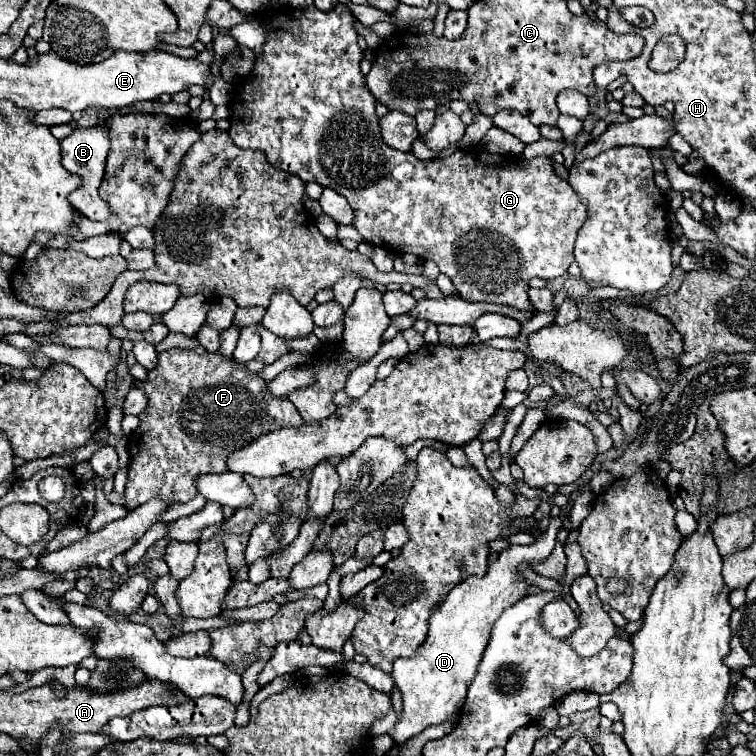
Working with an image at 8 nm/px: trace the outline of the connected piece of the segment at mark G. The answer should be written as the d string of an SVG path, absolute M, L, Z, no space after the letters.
M213 1L211 7L207 9L205 21L211 27L231 29L231 27L235 27L235 25L239 25L243 21L255 19L255 17L265 27L265 43L263 43L261 55L255 57L255 65L253 65L251 73L245 75L245 77L239 77L233 83L233 99L231 99L231 105L229 105L231 107L231 117L229 117L231 129L229 129L229 135L231 135L231 139L233 139L233 143L237 147L263 151L267 155L267 159L269 159L271 165L277 165L283 171L289 171L289 173L297 175L305 183L307 181L317 181L319 185L331 187L337 193L341 193L349 201L349 205L353 207L353 211L355 211L353 227L359 231L359 235L367 243L377 245L377 247L385 247L393 255L413 253L413 255L417 255L423 261L427 261L427 259L433 257L433 261L437 263L437 267L441 269L441 273L445 273L453 281L459 297L463 297L465 301L501 303L501 305L517 307L521 311L529 311L531 301L527 297L527 291L529 291L527 281L531 277L549 279L549 277L559 277L559 275L565 275L567 273L569 265L575 261L573 259L573 245L575 245L577 231L581 229L581 225L585 223L585 219L587 219L589 213L587 213L587 205L579 199L579 195L571 189L571 185L555 175L549 157L537 157L537 159L531 159L531 161L523 161L519 157L509 157L509 155L507 157L491 155L491 153L487 153L483 149L463 149L463 151L455 151L451 157L421 161L421 159L417 159L411 153L401 153L397 149L391 149L381 139L381 133L379 133L379 117L375 113L375 97L367 89L365 77L363 77L363 73L359 69L363 51L357 45L357 33L355 33L355 27L353 27L355 17L347 9L347 5L337 3L331 11L319 11L315 5L307 5L307 7L277 7L277 9L265 9L265 11L255 13L255 15L243 15L229 1Z

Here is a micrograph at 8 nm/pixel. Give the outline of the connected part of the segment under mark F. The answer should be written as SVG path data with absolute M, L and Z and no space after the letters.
M201 345L195 347L195 349L189 349L189 351L185 351L185 349L169 349L169 351L161 353L161 355L159 355L159 367L147 371L147 381L135 381L135 387L139 387L139 389L145 391L147 407L145 407L145 411L139 415L139 421L141 421L141 423L139 423L139 429L137 429L137 431L129 437L129 441L127 441L127 451L129 451L129 455L131 455L131 463L129 463L129 479L127 479L127 487L125 487L125 501L127 501L127 507L129 507L129 509L135 509L137 505L147 503L147 501L153 499L153 497L161 497L161 499L171 499L171 501L187 503L187 501L191 501L191 499L197 495L197 491L195 491L195 479L197 479L199 475L205 475L205 473L223 473L223 471L227 471L225 461L227 461L227 455L229 455L229 453L233 453L235 449L241 449L241 447L247 445L249 441L257 439L259 435L265 435L265 433L277 431L277 429L283 429L283 427L301 427L301 425L305 423L303 417L299 415L299 411L295 409L295 405L291 405L291 401L287 401L285 397L281 397L281 399L273 397L273 395L269 393L269 389L267 389L267 383L265 383L263 379L259 379L257 375L251 375L251 373L245 369L243 363L235 363L233 359L227 359L227 357L223 357L223 355L219 355L219 353L207 353Z

